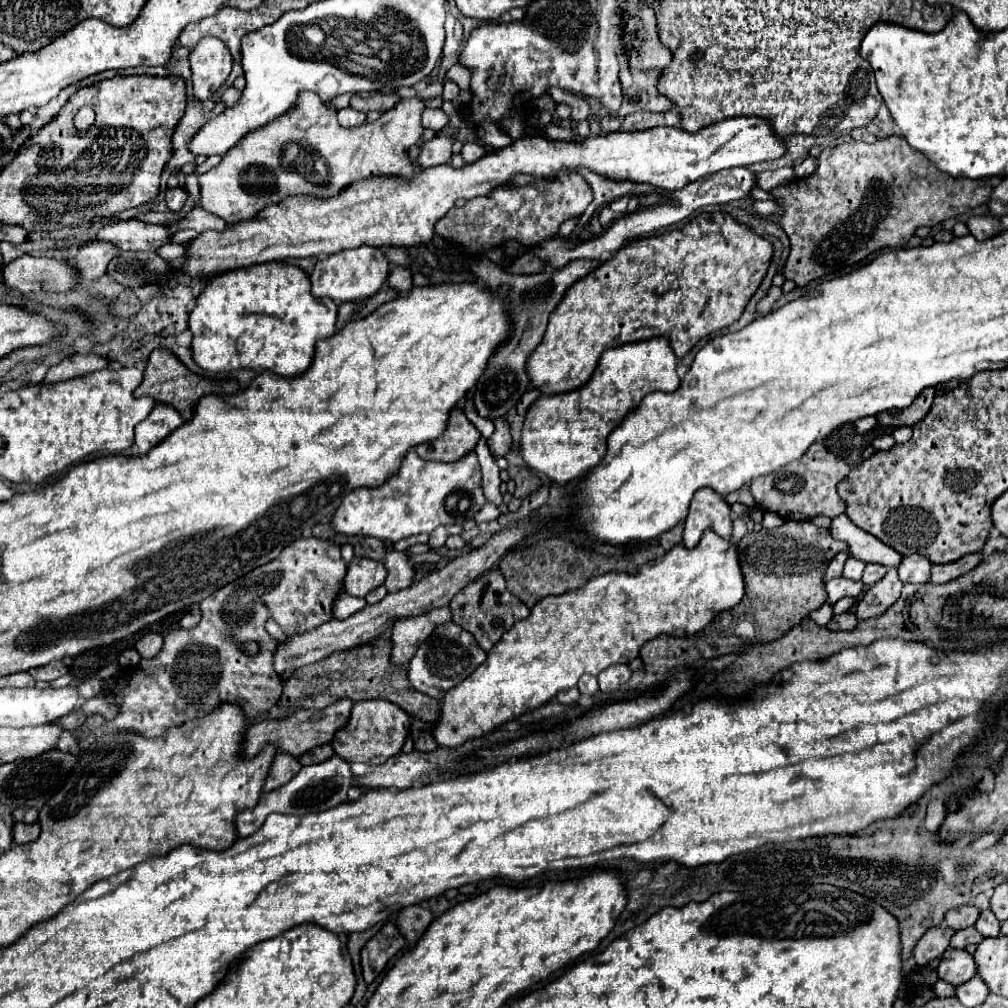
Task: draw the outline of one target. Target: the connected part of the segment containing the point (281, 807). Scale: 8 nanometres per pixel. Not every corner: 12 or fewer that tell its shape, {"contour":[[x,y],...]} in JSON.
{"contour":[[349,763],[303,767],[285,787],[237,815],[239,837],[271,813],[303,817],[347,801]]}

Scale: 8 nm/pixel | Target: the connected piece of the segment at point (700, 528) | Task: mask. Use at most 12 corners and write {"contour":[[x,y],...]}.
{"contour":[[709,487],[697,491],[685,519],[685,547],[705,529],[731,537],[731,507]]}

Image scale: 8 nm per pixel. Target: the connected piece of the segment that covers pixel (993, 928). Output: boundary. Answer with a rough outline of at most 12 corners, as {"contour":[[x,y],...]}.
{"contour":[[983,911],[975,927],[985,937],[997,937],[1001,923],[993,911]]}

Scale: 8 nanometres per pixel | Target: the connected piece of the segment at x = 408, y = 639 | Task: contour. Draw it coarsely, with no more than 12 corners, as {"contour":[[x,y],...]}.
{"contour":[[449,607],[393,625],[391,661],[407,665],[437,625],[451,621]]}

